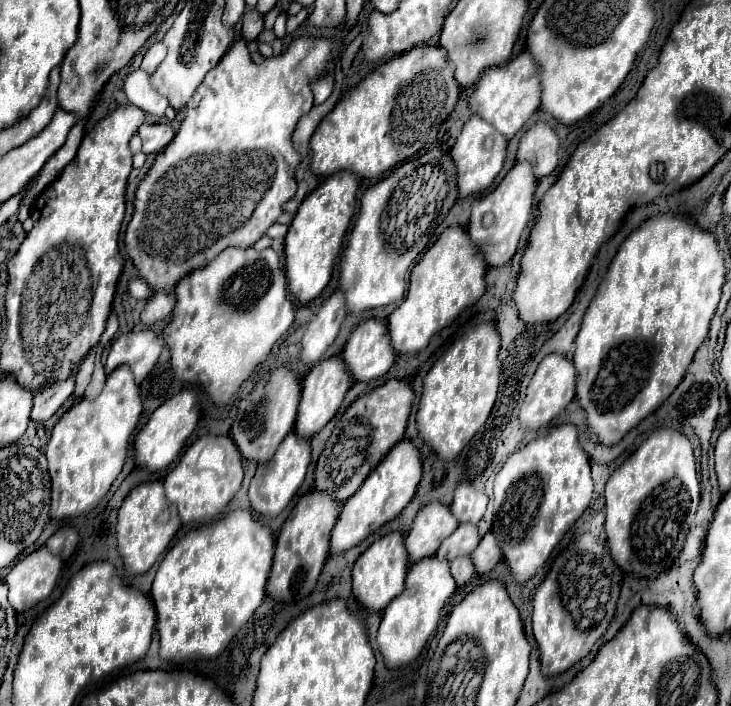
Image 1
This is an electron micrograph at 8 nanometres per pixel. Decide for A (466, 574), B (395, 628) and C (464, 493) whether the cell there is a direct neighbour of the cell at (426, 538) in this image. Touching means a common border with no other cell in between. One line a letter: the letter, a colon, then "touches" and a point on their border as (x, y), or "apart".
A: apart
B: touches (422, 558)
C: touches (453, 515)

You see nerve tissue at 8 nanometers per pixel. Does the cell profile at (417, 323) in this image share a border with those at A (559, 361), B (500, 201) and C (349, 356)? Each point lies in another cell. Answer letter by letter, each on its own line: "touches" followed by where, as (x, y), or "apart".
A: apart
B: touches (476, 248)
C: touches (390, 338)

